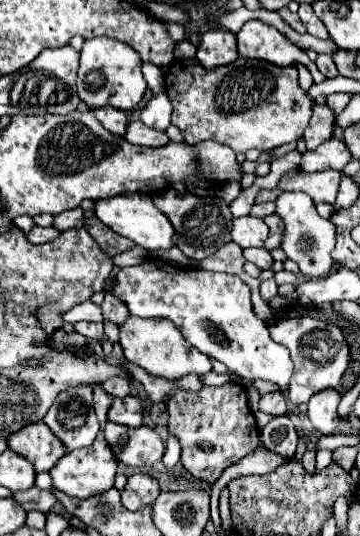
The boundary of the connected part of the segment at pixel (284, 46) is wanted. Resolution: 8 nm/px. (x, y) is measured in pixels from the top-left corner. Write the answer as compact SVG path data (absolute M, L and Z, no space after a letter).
M251 19L241 27L241 31L237 33L237 49L241 57L269 61L281 67L293 65L297 61L305 63L314 83L322 83L326 79L303 49L295 47L285 35L281 35L277 29L263 21Z

